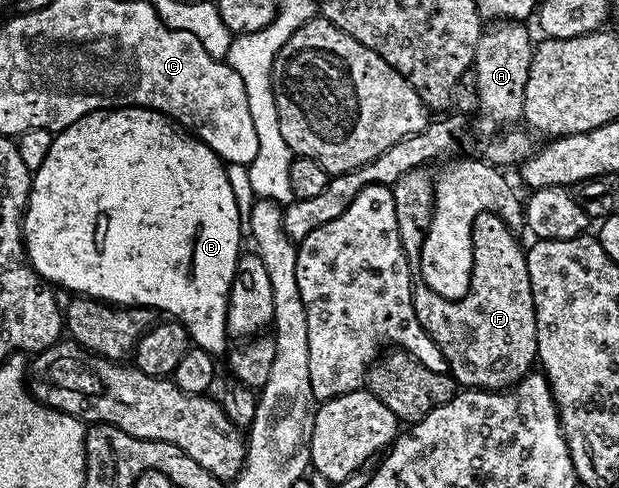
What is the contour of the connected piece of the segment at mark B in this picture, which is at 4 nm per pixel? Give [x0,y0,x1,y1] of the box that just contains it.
[22,107,244,357]

